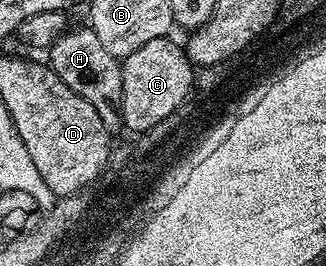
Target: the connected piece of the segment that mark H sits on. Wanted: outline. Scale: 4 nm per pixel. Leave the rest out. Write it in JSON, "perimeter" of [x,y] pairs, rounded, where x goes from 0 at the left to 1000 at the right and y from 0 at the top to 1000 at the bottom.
{"perimeter":[[[270,98],[206,113],[147,184],[147,252],[233,353],[245,353],[294,414],[310,451],[337,451],[374,414],[374,248],[365,214],[331,203],[307,173],[307,143]]]}

